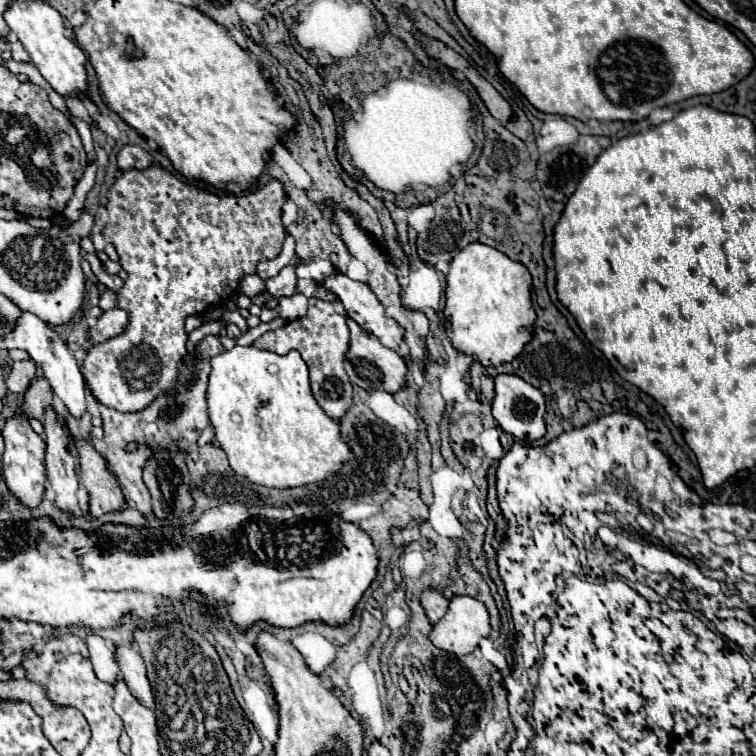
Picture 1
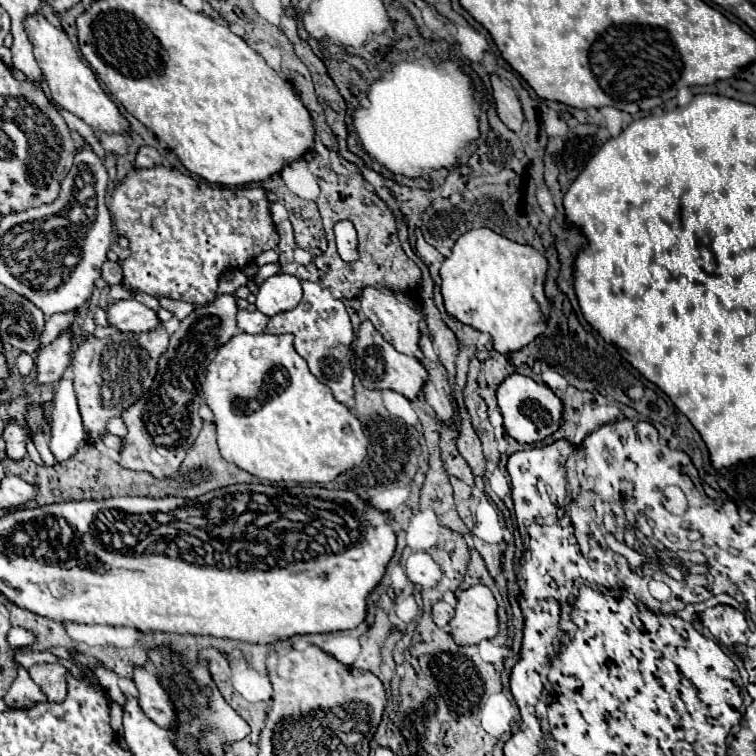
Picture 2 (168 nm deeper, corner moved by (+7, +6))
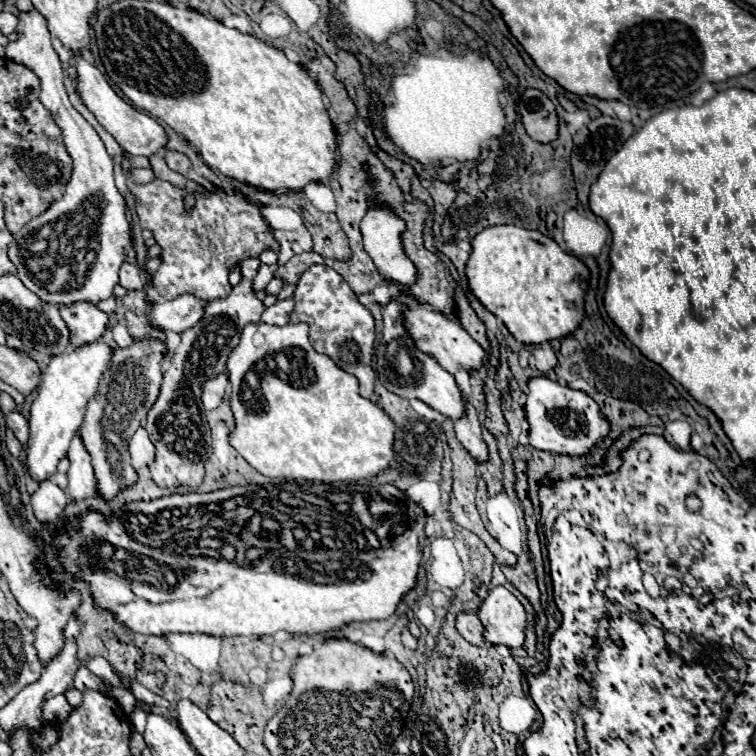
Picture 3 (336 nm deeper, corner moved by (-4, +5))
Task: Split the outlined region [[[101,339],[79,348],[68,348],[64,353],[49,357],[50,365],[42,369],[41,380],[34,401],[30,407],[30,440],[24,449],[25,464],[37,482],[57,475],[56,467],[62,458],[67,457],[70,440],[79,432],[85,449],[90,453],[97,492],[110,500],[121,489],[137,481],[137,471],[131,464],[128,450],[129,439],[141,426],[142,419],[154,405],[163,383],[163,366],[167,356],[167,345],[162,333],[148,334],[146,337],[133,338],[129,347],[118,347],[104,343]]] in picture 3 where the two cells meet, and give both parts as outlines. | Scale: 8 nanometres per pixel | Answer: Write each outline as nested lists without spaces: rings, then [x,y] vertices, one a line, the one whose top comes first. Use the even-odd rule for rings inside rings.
[[[162,333],[148,334],[146,337],[133,338],[129,347],[113,345],[112,356],[108,362],[98,389],[88,400],[80,436],[85,449],[90,453],[97,492],[110,500],[121,489],[137,481],[137,471],[131,464],[128,450],[129,439],[141,426],[142,419],[154,405],[163,383],[163,366],[167,356],[167,345]]]
[[[101,339],[90,343],[90,345],[84,345],[79,348],[68,348],[64,353],[60,353],[56,356],[49,357],[50,365],[42,369],[41,380],[37,387],[34,401],[30,407],[29,414],[29,430],[30,440],[27,448],[24,449],[25,464],[37,482],[44,479],[49,479],[57,475],[56,467],[62,458],[67,457],[67,452],[70,446],[70,440],[74,438],[75,433],[79,432],[80,426],[87,411],[88,400],[94,397],[100,378],[104,373],[108,362],[112,356],[113,345],[109,342],[109,345],[104,343],[106,339]]]

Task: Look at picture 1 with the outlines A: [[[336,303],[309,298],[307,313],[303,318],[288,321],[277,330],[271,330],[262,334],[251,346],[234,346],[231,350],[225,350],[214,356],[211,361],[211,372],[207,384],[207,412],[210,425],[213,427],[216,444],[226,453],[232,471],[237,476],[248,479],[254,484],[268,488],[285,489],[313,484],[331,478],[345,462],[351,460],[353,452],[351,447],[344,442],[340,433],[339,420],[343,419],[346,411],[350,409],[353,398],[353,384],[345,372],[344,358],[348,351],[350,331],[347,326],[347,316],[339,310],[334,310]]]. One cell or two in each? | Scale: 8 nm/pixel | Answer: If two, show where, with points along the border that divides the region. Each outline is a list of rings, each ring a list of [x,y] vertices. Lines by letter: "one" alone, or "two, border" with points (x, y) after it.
A: two, border (253, 345), (279, 354), (294, 349), (307, 365), (311, 395), (329, 417), (338, 421)

